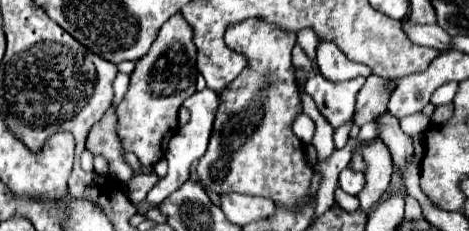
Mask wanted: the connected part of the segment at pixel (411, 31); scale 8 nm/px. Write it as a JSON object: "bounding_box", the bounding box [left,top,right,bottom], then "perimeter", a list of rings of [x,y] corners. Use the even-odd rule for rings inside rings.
{"bounding_box":[403,19,453,53],"perimeter":[[[403,19],[403,29],[405,29],[407,37],[417,45],[431,47],[439,53],[453,51],[451,35],[447,31],[443,31],[439,25],[409,25],[409,21]]]}

